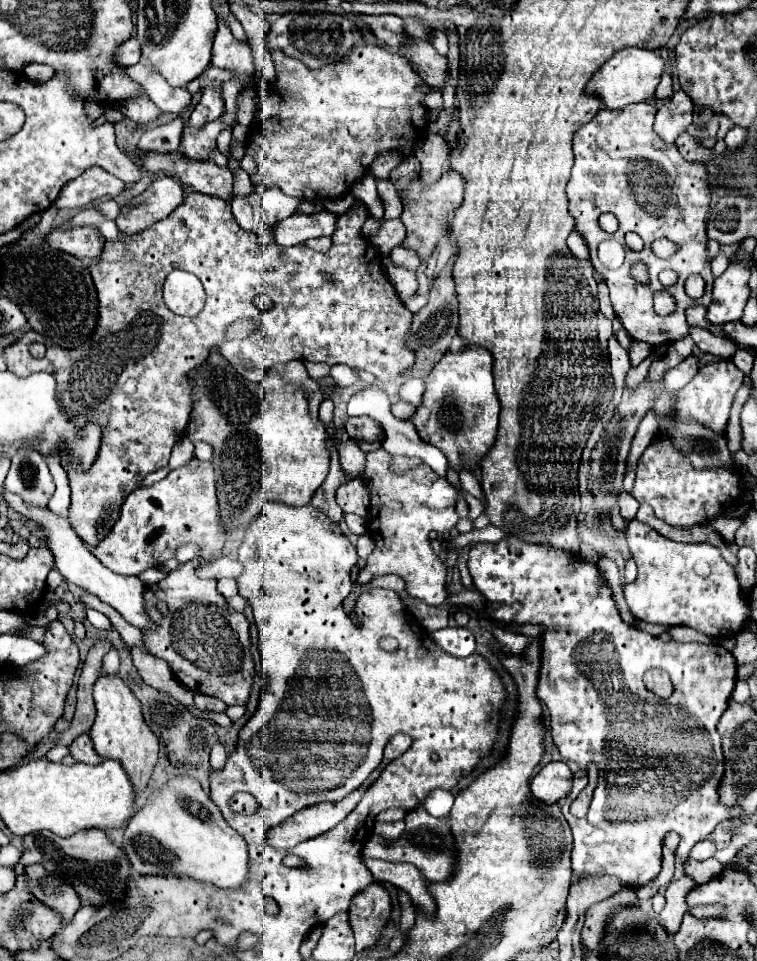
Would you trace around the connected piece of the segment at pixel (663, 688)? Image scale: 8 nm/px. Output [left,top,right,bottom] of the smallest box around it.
[643,669,672,698]

